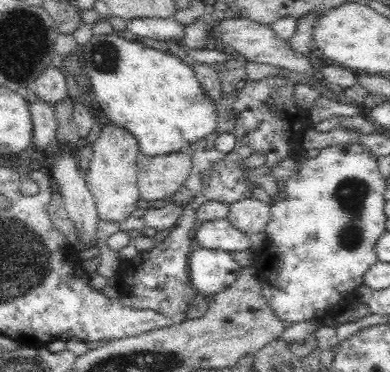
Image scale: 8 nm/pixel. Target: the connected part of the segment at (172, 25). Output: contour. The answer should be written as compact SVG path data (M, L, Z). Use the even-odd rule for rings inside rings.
M130 18L125 21L125 28L136 36L156 38L156 40L170 40L170 38L182 38L184 25L174 18Z

